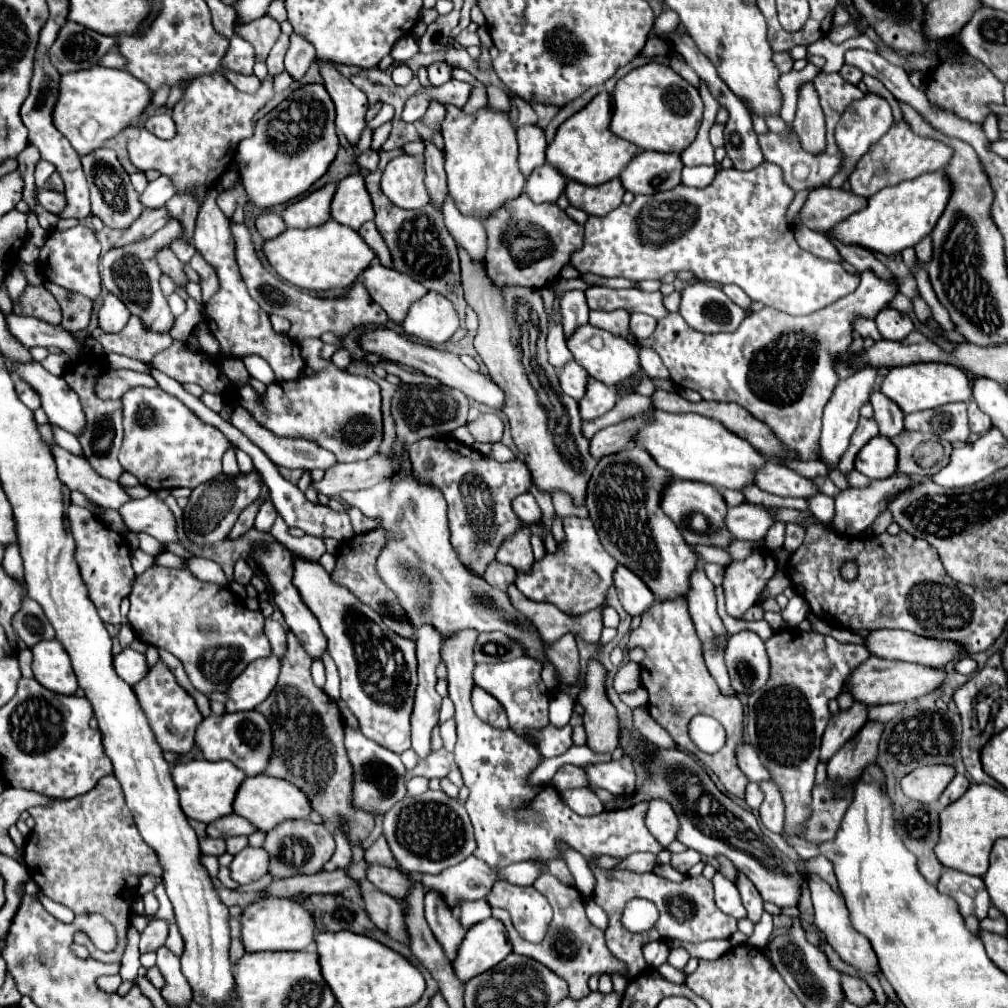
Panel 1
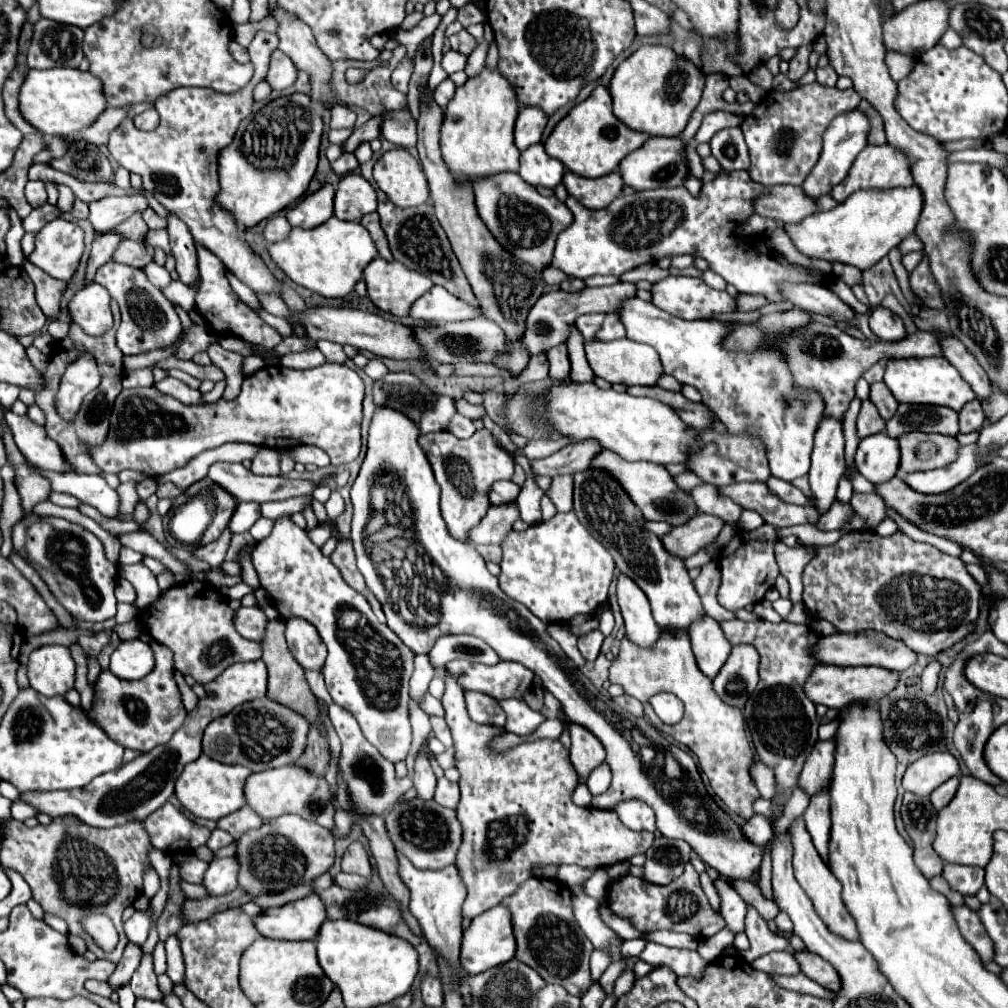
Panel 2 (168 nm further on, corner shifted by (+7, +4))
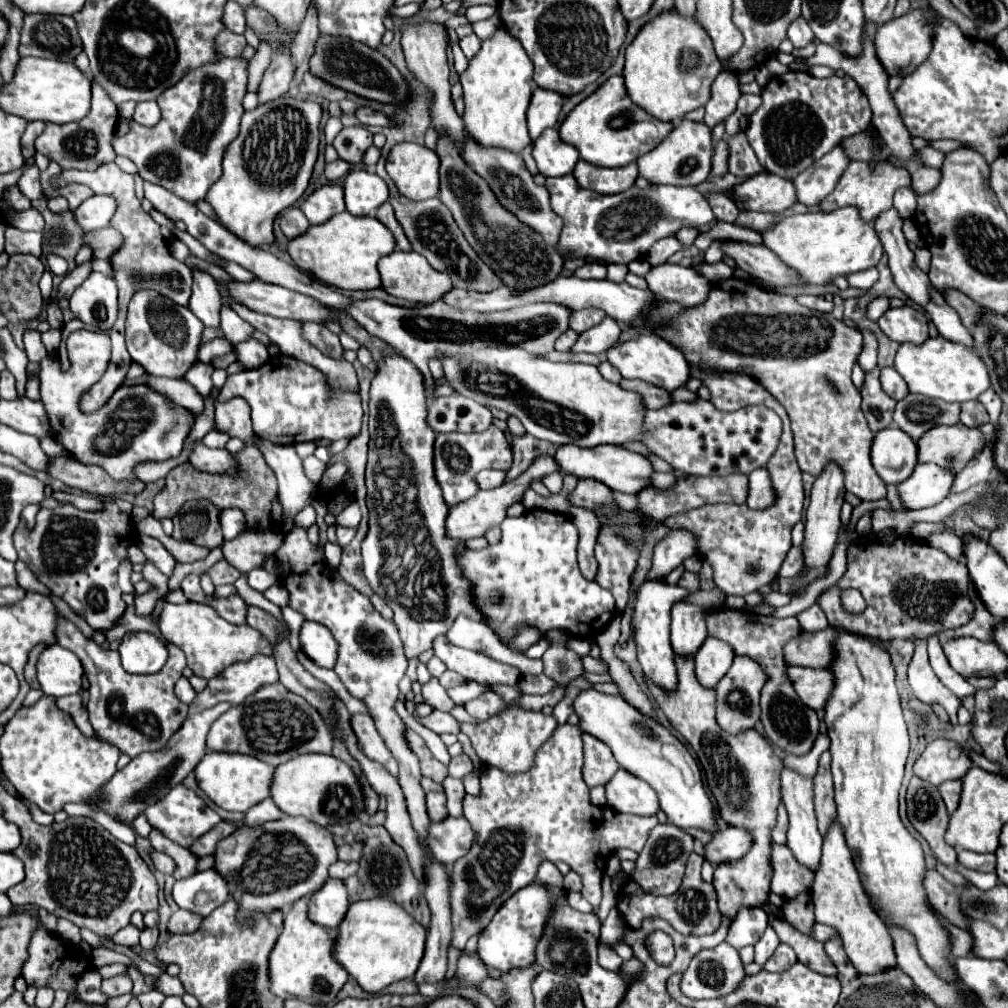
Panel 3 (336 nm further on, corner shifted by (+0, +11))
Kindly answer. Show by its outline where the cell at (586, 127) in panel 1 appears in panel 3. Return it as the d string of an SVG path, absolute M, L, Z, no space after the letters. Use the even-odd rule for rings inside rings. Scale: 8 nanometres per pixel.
M612 76L608 78L594 94L590 94L586 100L582 100L562 122L560 126L560 138L566 144L572 144L578 152L580 158L590 162L590 164L598 164L600 168L620 168L622 164L630 164L636 158L640 158L642 154L650 152L662 138L666 138L672 130L672 124L668 122L660 122L654 120L652 116L648 116L644 110L640 110L626 94L624 88L624 78L622 76ZM638 122L654 122L658 134L656 140L648 140L642 142L636 138L634 134L634 126Z

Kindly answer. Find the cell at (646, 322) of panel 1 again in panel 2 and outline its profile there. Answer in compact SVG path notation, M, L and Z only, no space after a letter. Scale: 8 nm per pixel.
M609 313L601 325L601 329L595 333L593 341L615 341L615 339L623 339L625 337L625 327L623 323L619 323L619 317Z

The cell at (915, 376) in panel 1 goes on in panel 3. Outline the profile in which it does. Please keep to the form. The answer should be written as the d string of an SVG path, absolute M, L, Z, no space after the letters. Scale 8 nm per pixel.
M942 336L928 338L920 346L900 344L894 358L894 368L906 380L908 390L912 394L940 398L946 402L962 404L966 400L976 400L984 390L990 388L990 378L978 352L972 348L964 348L960 344L950 344Z

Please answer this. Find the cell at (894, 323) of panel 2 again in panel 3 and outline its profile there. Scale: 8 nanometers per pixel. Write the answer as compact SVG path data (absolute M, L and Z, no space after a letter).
M902 306L902 308L890 308L886 310L878 320L880 330L894 342L912 342L922 344L928 338L928 320L924 312Z

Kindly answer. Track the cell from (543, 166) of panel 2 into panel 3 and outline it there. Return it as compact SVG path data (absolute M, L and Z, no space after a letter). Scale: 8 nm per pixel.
M556 128L544 130L542 136L534 140L532 156L538 164L540 174L544 176L566 176L574 170L574 164L580 160L578 150L574 150L574 146L570 144L564 144Z

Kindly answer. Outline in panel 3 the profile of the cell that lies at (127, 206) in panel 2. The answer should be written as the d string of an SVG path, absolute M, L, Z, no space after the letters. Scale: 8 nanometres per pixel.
M96 194L96 196L84 200L80 204L80 208L74 210L74 216L76 216L78 224L86 232L90 232L90 230L106 228L114 216L114 208L118 208L118 202L114 200L114 196Z

